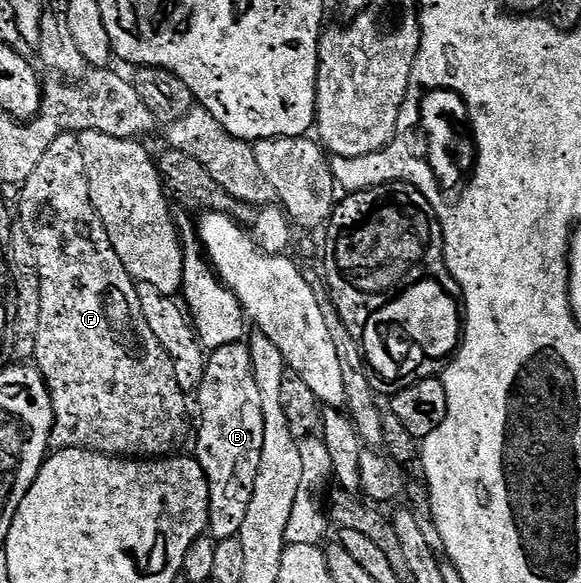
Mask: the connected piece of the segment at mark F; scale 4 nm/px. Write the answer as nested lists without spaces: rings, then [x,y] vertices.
[[[63,134],[58,136],[58,140],[54,140],[54,144],[50,144],[50,148],[46,148],[46,156],[42,156],[42,160],[38,160],[38,168],[34,168],[31,176],[22,183],[20,194],[20,218],[18,224],[26,232],[26,236],[30,236],[30,244],[34,244],[34,252],[38,256],[38,276],[40,277],[40,291],[42,292],[42,312],[38,316],[38,340],[36,341],[36,356],[34,365],[43,376],[44,382],[48,385],[48,395],[52,397],[52,411],[54,412],[54,420],[52,421],[52,437],[50,446],[53,451],[58,450],[93,450],[96,454],[106,454],[117,458],[126,458],[129,460],[159,460],[165,456],[172,456],[177,453],[176,450],[184,441],[189,441],[190,430],[188,434],[188,402],[186,393],[178,386],[177,377],[174,374],[174,362],[170,358],[170,354],[166,352],[166,348],[158,342],[158,338],[154,336],[153,329],[146,322],[145,313],[142,312],[142,302],[138,298],[136,291],[137,282],[132,279],[130,272],[126,272],[126,268],[122,264],[122,260],[118,260],[118,252],[114,252],[114,244],[110,244],[110,236],[106,232],[106,228],[102,224],[102,220],[98,216],[98,212],[94,208],[94,204],[90,200],[90,184],[86,180],[86,160],[82,160],[82,144],[76,134]]]

